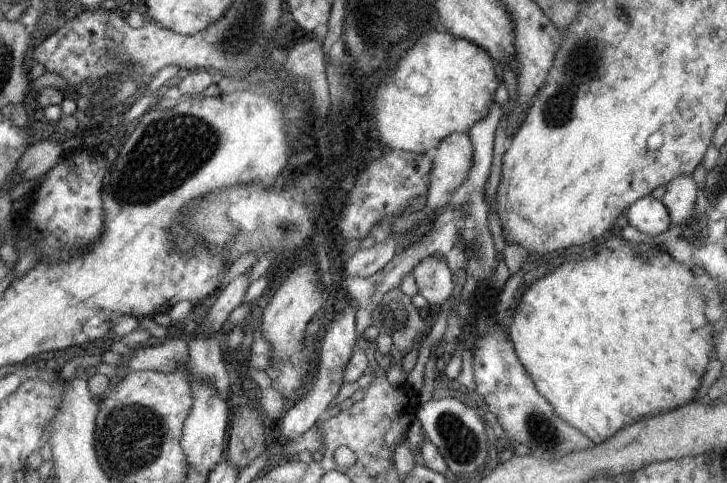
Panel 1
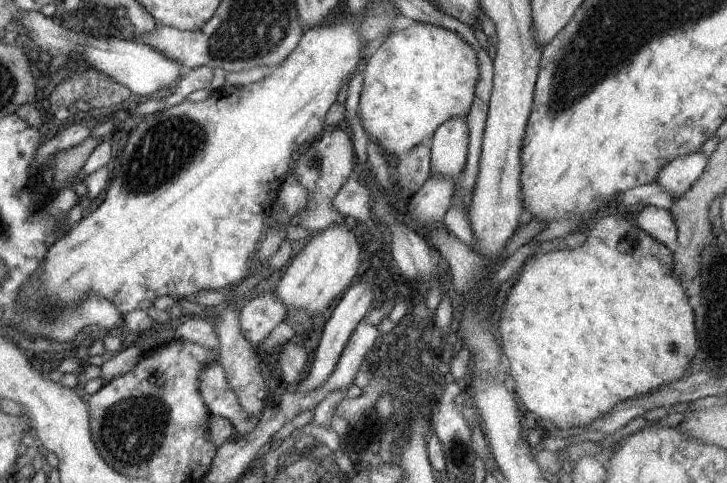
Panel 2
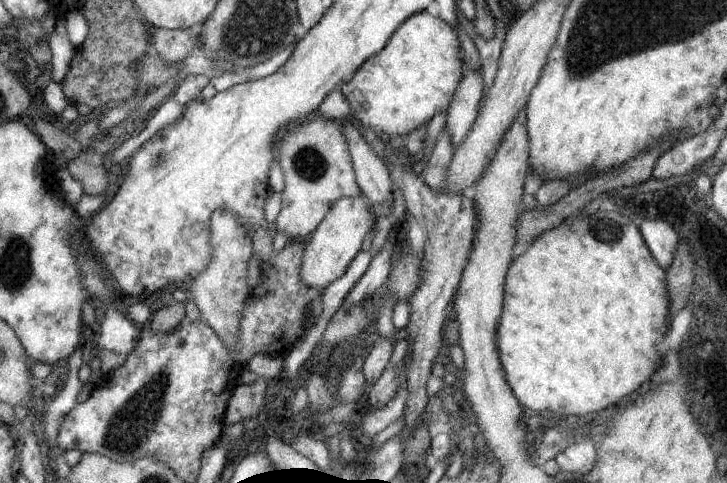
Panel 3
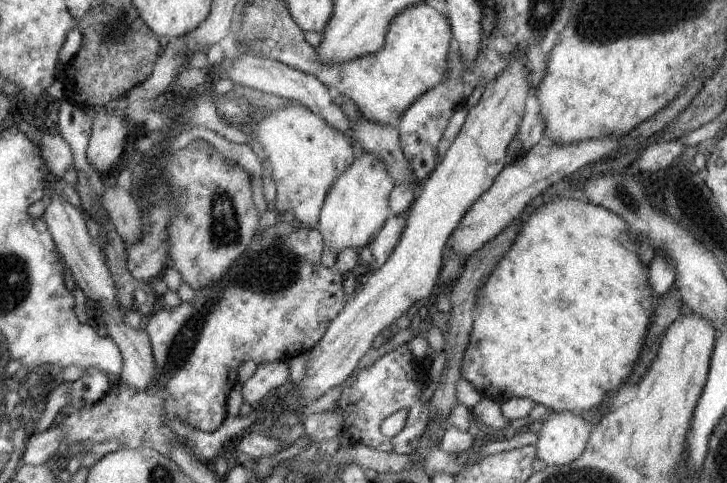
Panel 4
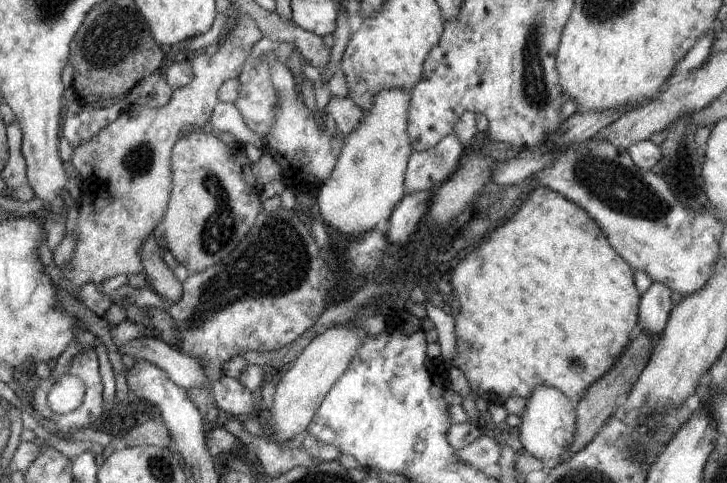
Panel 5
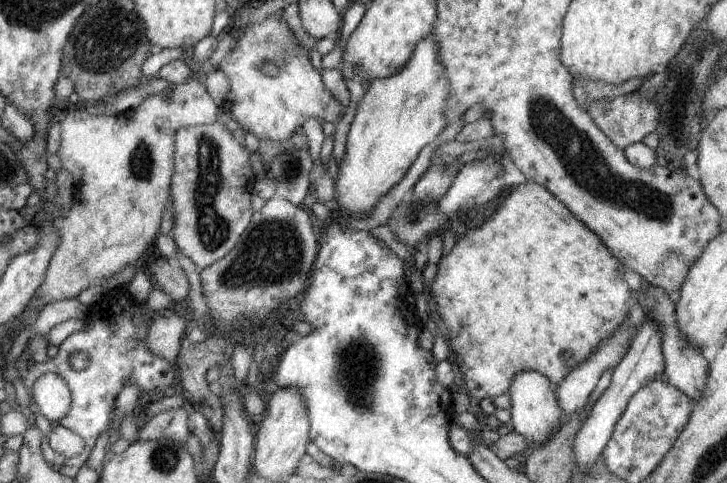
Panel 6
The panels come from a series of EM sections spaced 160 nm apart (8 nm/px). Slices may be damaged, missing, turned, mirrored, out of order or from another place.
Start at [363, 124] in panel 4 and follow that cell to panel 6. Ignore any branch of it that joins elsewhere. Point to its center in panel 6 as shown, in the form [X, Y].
[272, 108]

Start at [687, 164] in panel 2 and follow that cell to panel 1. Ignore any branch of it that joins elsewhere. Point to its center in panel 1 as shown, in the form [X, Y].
[680, 197]

